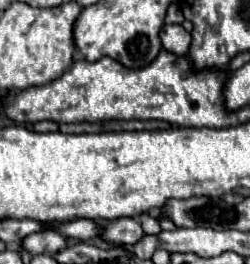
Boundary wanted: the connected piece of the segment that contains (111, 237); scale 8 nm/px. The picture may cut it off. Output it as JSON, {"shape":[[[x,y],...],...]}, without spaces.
{"shape":[[[122,217],[122,219],[114,219],[108,221],[102,231],[100,231],[100,239],[104,239],[106,243],[114,243],[114,245],[124,245],[124,243],[136,243],[140,237],[144,235],[140,221],[132,219],[132,217]]]}

